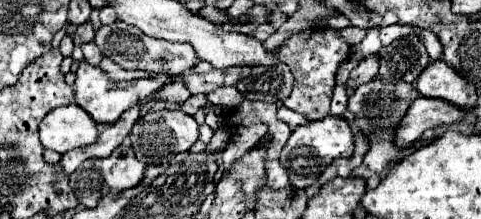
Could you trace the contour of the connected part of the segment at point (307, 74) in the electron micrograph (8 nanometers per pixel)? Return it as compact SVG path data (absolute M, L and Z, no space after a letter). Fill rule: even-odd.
M313 27L289 37L279 49L279 59L291 67L291 73L295 73L295 89L283 101L283 105L307 115L311 121L329 115L329 103L335 89L335 73L339 65L349 57L349 49L351 45L347 45L335 29Z

